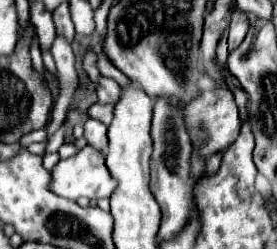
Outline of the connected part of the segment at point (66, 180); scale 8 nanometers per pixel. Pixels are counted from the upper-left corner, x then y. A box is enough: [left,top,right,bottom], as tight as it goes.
[51,145,117,201]

